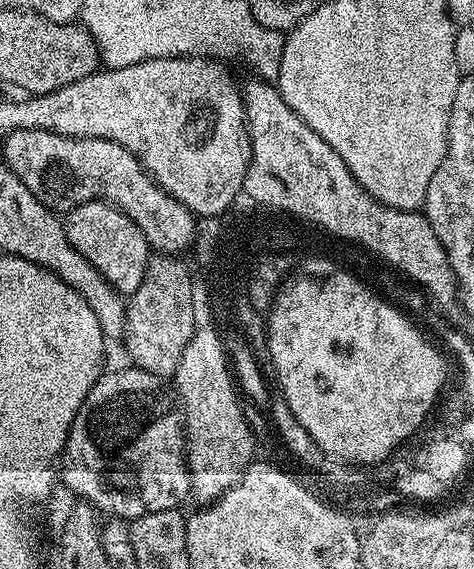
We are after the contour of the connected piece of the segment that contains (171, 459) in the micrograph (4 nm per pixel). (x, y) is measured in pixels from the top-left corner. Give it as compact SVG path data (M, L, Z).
M126 366L118 372L106 371L97 379L95 386L83 398L83 406L75 414L71 422L69 437L65 443L65 450L59 457L59 480L66 484L71 491L77 495L84 503L93 505L98 513L104 514L109 518L120 518L130 522L138 520L143 514L155 514L159 510L171 510L172 508L180 509L181 503L187 500L189 496L189 466L185 459L185 425L183 423L183 412L179 407L179 400L172 391L165 389L166 381L160 376L144 372L142 368Z

